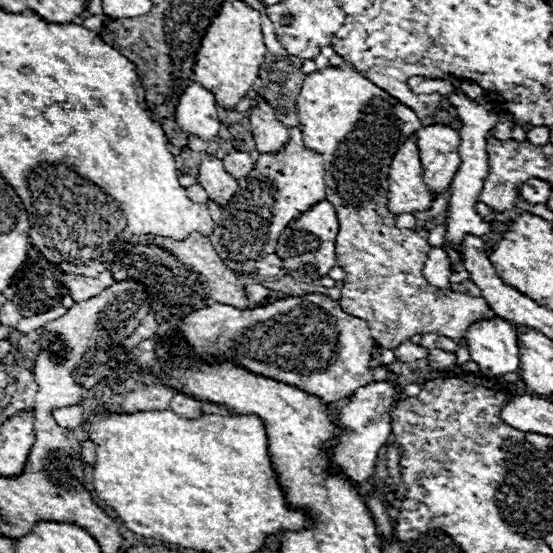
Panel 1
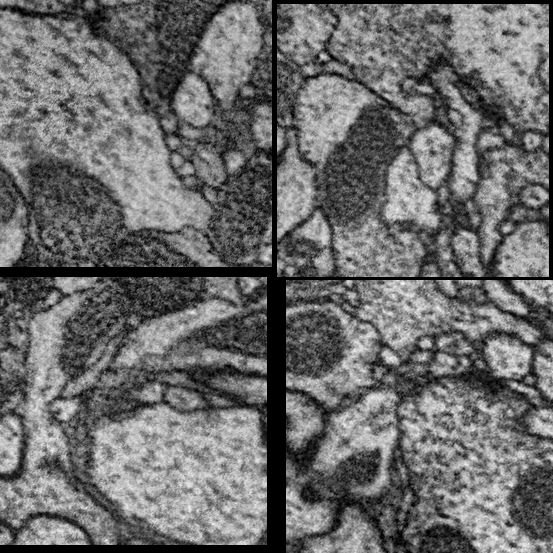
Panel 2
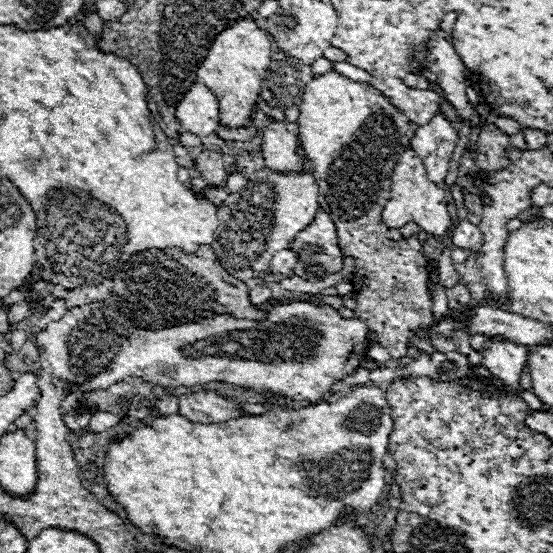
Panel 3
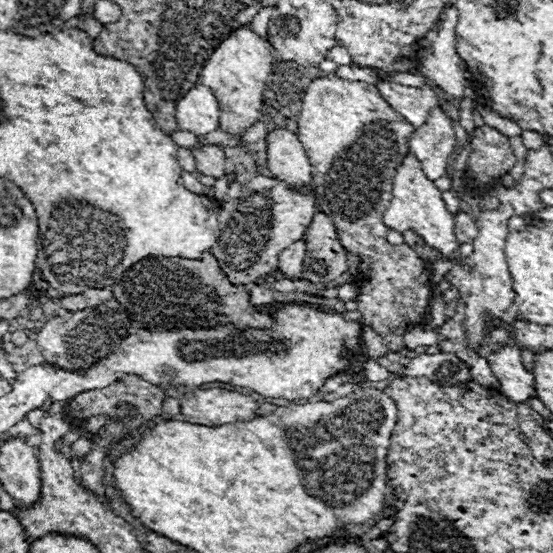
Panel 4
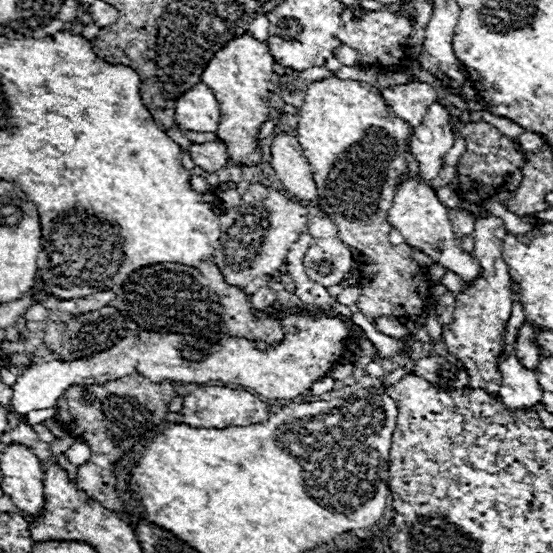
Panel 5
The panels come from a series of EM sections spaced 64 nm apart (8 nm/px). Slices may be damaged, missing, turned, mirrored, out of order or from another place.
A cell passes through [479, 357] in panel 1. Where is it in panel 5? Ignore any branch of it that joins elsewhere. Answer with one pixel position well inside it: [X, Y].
[521, 390]

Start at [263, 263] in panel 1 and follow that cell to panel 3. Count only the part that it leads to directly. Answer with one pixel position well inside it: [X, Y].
[283, 263]

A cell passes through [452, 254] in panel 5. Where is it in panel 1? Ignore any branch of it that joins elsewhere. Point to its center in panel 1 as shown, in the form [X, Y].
[408, 194]

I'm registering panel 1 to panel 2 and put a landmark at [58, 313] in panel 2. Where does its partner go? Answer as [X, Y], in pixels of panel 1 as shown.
[68, 322]

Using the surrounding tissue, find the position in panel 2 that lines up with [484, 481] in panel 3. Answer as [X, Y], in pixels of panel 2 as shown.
[493, 484]

